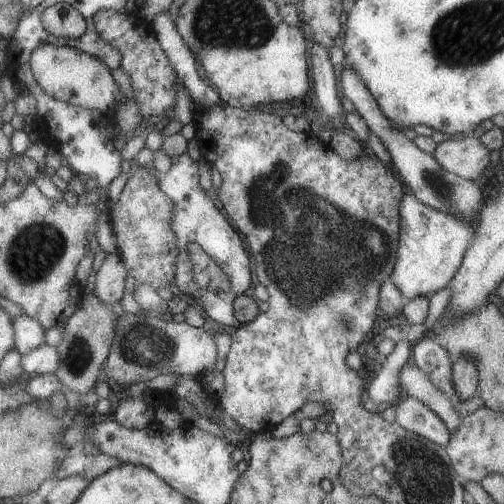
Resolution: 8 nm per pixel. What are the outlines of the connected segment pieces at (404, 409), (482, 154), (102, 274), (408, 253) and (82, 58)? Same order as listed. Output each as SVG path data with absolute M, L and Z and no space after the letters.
M403 395L395 404L395 422L408 432L446 446L451 432L442 419L426 404L410 395Z
M470 134L462 140L448 139L438 143L432 156L448 172L474 181L488 166L490 149Z
M118 253L106 255L96 273L95 295L105 304L112 306L120 302L126 291L127 268Z
M405 187L400 203L401 232L398 256L391 281L408 301L426 297L446 287L454 278L463 261L464 253L474 240L474 224L459 217L437 211L422 204Z
M52 43L41 44L31 54L31 70L39 86L55 99L76 107L96 109L111 115L118 107L117 90L120 88L113 79L110 68L100 59L76 47L58 46Z

